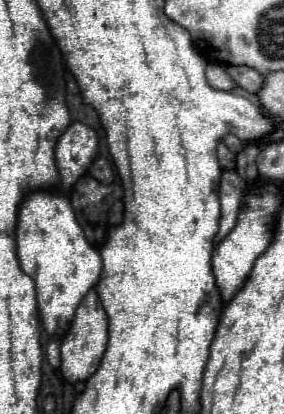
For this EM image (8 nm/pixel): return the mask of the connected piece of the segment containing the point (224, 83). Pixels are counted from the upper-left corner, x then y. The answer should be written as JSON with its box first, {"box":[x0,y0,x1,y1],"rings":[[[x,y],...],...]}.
{"box":[206,64,234,90],"rings":[[[210,64],[206,68],[206,80],[216,90],[230,90],[234,86],[234,80],[226,74],[224,66],[218,66],[218,64]]]}

